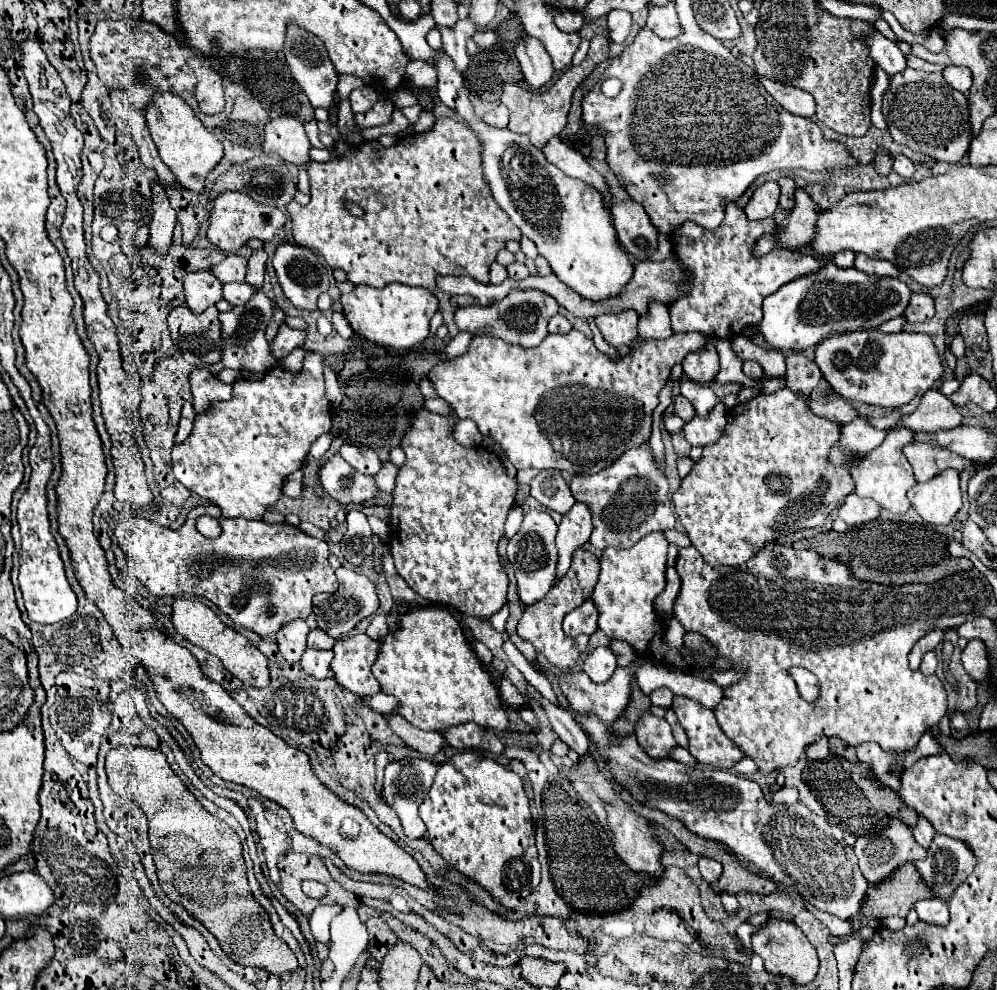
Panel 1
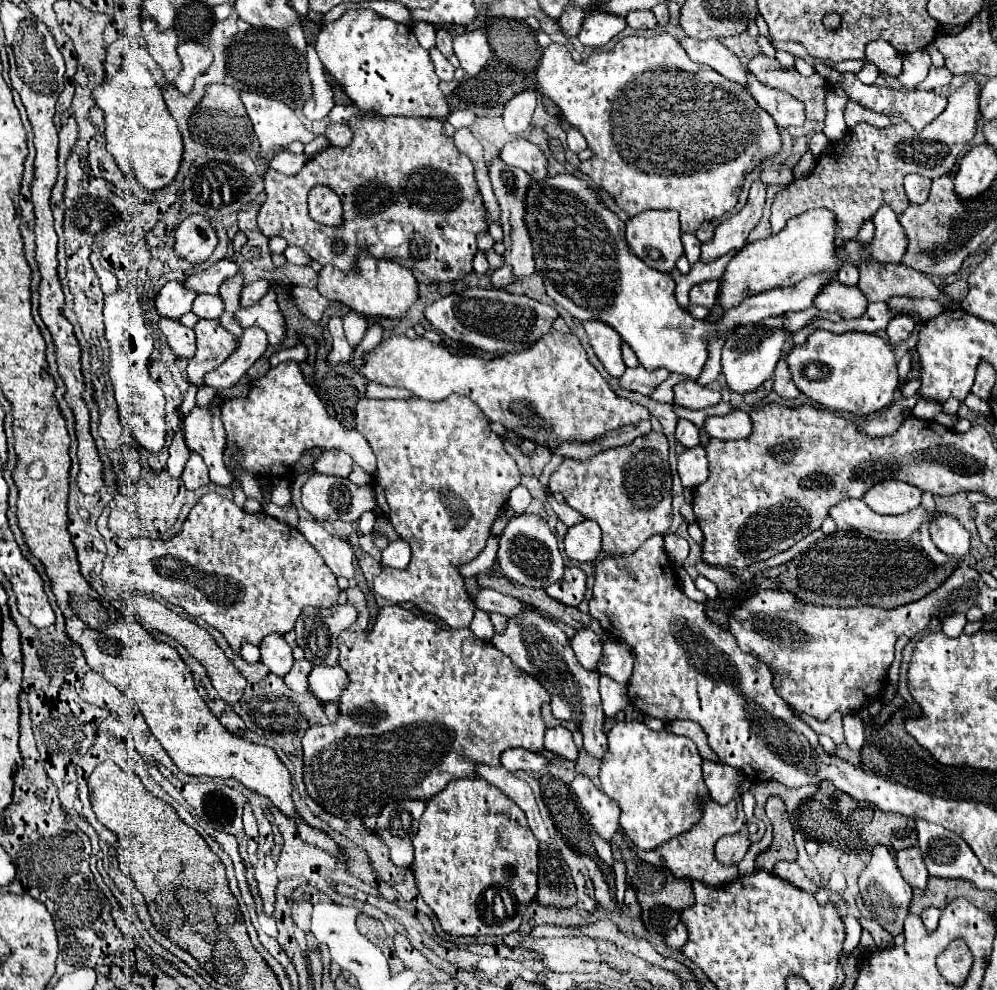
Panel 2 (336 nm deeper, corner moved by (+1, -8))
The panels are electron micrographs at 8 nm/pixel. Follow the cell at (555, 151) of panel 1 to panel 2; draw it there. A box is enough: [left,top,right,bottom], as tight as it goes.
[500,139,548,181]

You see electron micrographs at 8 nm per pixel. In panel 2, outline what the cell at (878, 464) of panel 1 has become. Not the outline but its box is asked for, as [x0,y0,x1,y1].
[862,479,920,515]

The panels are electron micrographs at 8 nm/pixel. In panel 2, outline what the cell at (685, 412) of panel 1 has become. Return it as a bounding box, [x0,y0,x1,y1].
[676,419,700,449]

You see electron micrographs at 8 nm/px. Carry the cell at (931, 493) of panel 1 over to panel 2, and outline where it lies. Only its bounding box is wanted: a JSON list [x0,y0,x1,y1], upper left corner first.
[930,515,970,557]

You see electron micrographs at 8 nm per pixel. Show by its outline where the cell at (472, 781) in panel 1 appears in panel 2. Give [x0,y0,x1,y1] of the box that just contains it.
[414,779,538,935]

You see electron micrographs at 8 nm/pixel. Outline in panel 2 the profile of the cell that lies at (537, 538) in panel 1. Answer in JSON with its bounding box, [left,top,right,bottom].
[498,513,564,589]

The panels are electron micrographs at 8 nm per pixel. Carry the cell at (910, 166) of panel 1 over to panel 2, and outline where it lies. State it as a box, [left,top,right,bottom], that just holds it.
[904,175,932,205]

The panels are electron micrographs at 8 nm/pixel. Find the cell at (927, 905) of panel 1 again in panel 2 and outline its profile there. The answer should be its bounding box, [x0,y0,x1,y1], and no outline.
[920,907,940,931]

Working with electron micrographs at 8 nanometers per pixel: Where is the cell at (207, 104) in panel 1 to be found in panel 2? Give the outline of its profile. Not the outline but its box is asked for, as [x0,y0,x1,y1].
[172,41,214,93]

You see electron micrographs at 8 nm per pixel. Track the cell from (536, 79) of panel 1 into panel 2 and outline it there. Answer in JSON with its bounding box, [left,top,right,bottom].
[504,91,536,135]

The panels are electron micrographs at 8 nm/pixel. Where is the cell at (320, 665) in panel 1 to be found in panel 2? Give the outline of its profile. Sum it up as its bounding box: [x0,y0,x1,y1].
[282,659,312,693]

